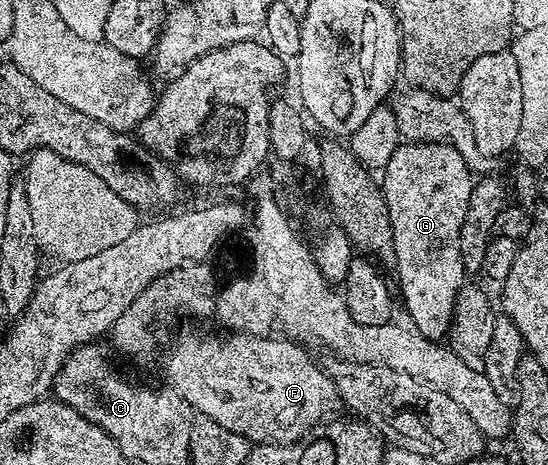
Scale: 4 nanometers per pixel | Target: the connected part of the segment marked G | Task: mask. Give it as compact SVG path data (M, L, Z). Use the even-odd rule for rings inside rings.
M442 142L400 144L381 171L384 202L392 224L393 266L399 269L410 323L431 341L446 337L456 292L465 284L458 241L472 185L473 171L457 148Z

